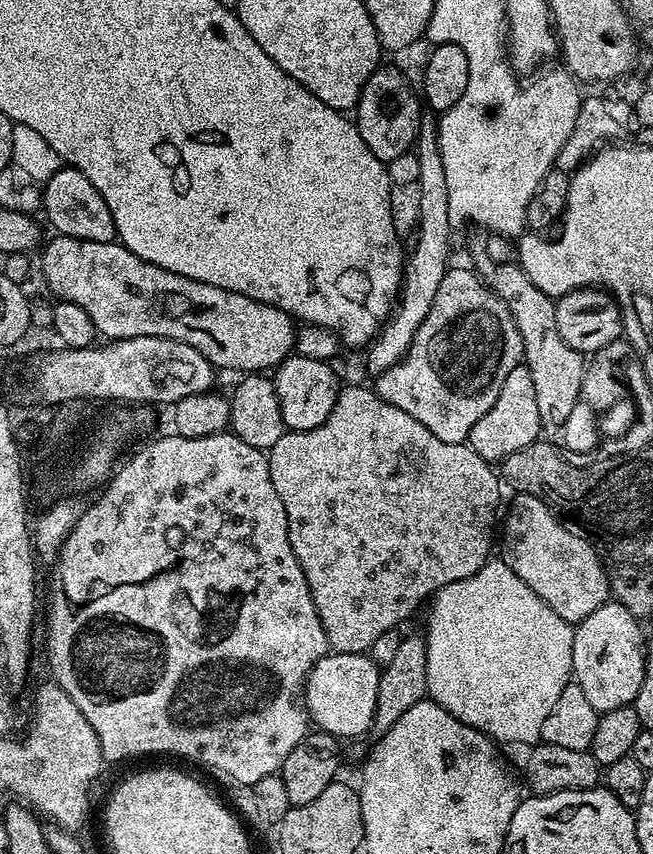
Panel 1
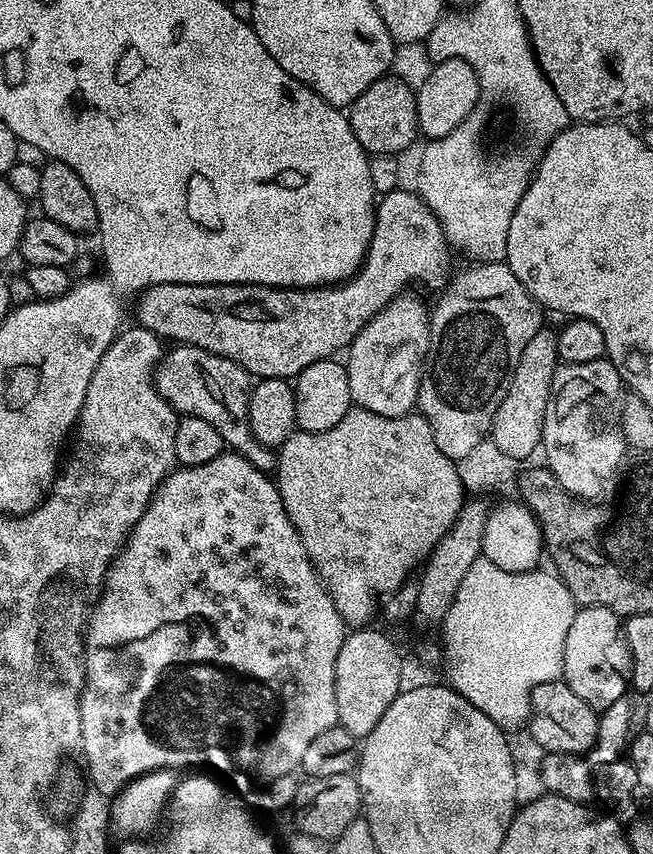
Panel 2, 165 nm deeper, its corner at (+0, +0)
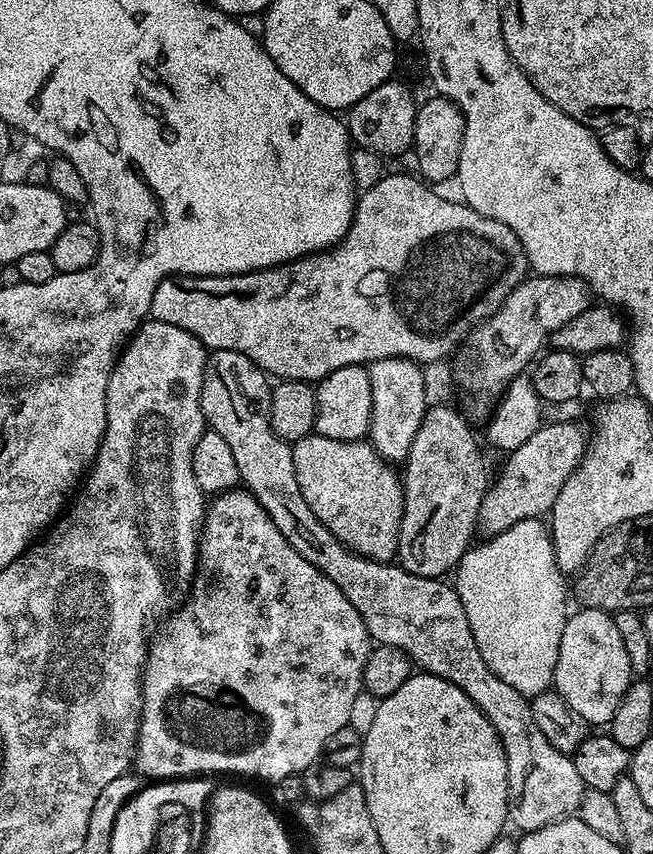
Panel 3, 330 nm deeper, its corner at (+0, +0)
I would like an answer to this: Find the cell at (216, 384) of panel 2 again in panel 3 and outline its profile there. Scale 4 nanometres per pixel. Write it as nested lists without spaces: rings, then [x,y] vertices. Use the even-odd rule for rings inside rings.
[[[215,350],[209,355],[204,367],[202,398],[200,399],[204,423],[211,431],[222,434],[222,438],[229,444],[231,452],[234,453],[234,462],[238,462],[240,484],[251,492],[257,502],[264,507],[266,514],[270,514],[282,538],[286,538],[286,542],[290,542],[290,546],[294,546],[294,550],[298,550],[298,554],[302,554],[306,562],[322,570],[322,574],[326,574],[326,578],[330,578],[330,582],[334,582],[334,586],[338,586],[338,590],[342,590],[342,594],[350,598],[350,606],[354,606],[354,610],[362,614],[362,622],[366,622],[366,630],[377,645],[385,644],[402,650],[415,667],[417,664],[417,669],[429,672],[431,676],[437,676],[458,686],[470,698],[470,702],[474,702],[474,706],[478,706],[478,710],[486,714],[506,754],[508,818],[511,827],[520,828],[521,833],[533,832],[542,826],[550,826],[556,820],[571,817],[579,809],[586,791],[578,770],[574,770],[571,755],[562,750],[554,750],[554,746],[550,746],[546,734],[542,734],[538,722],[534,722],[531,699],[518,694],[514,686],[502,682],[502,678],[498,678],[498,674],[494,674],[494,670],[486,666],[486,658],[482,658],[474,642],[466,612],[455,587],[440,578],[431,580],[422,578],[418,574],[410,574],[396,562],[371,560],[365,556],[359,556],[356,552],[351,552],[334,533],[322,524],[314,514],[314,510],[306,506],[306,498],[302,498],[302,490],[298,486],[298,474],[294,474],[292,444],[278,438],[278,434],[274,434],[272,429],[270,422],[272,389],[273,385],[269,377],[257,364],[250,362],[246,354],[234,350]]]

